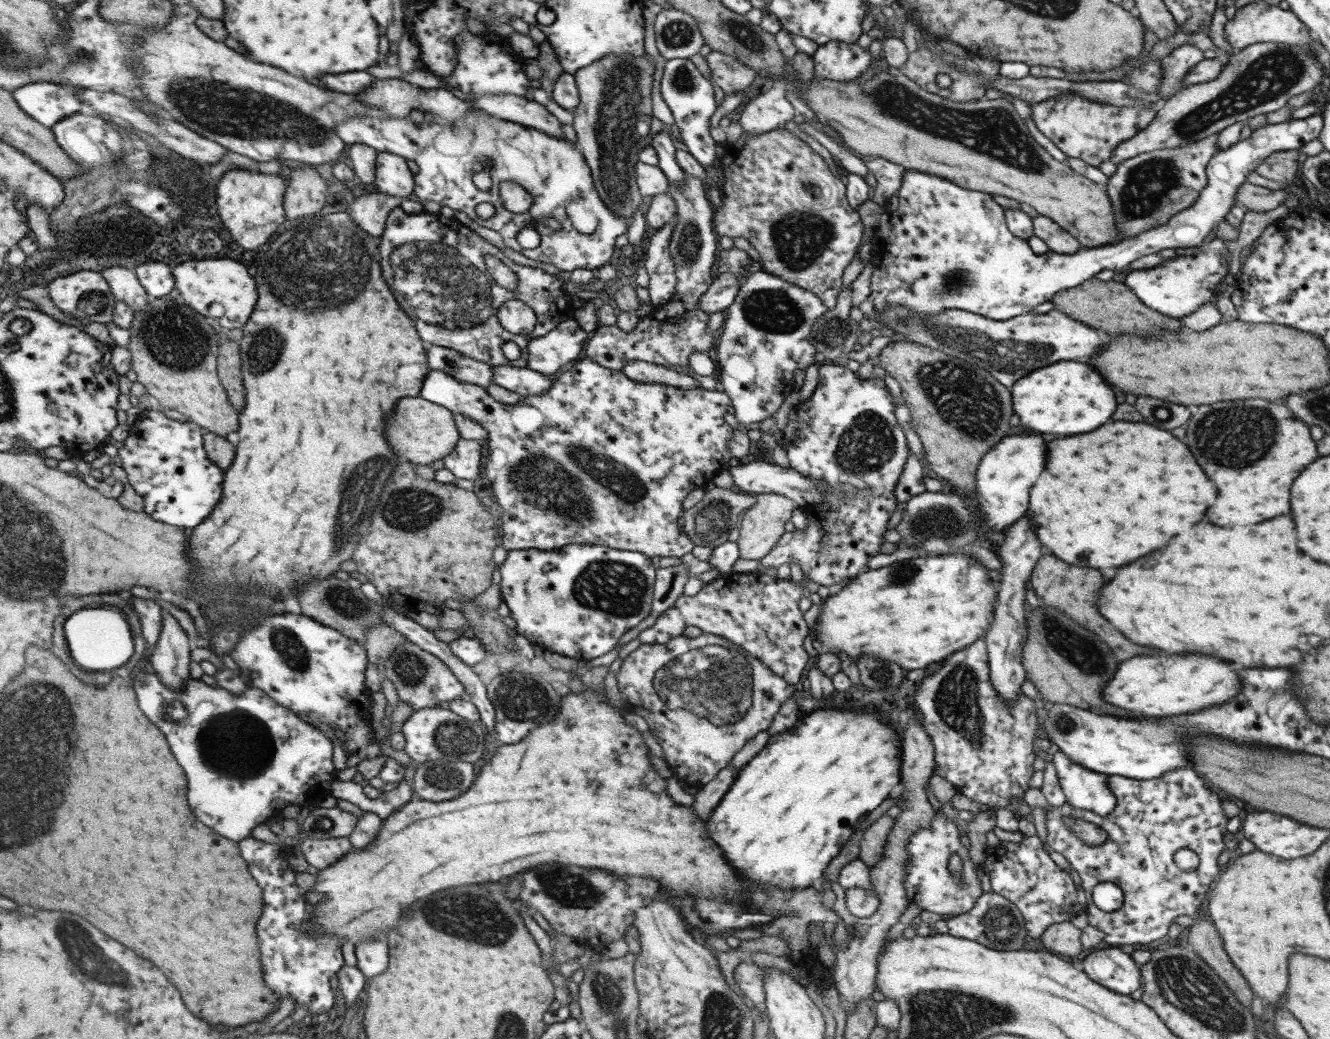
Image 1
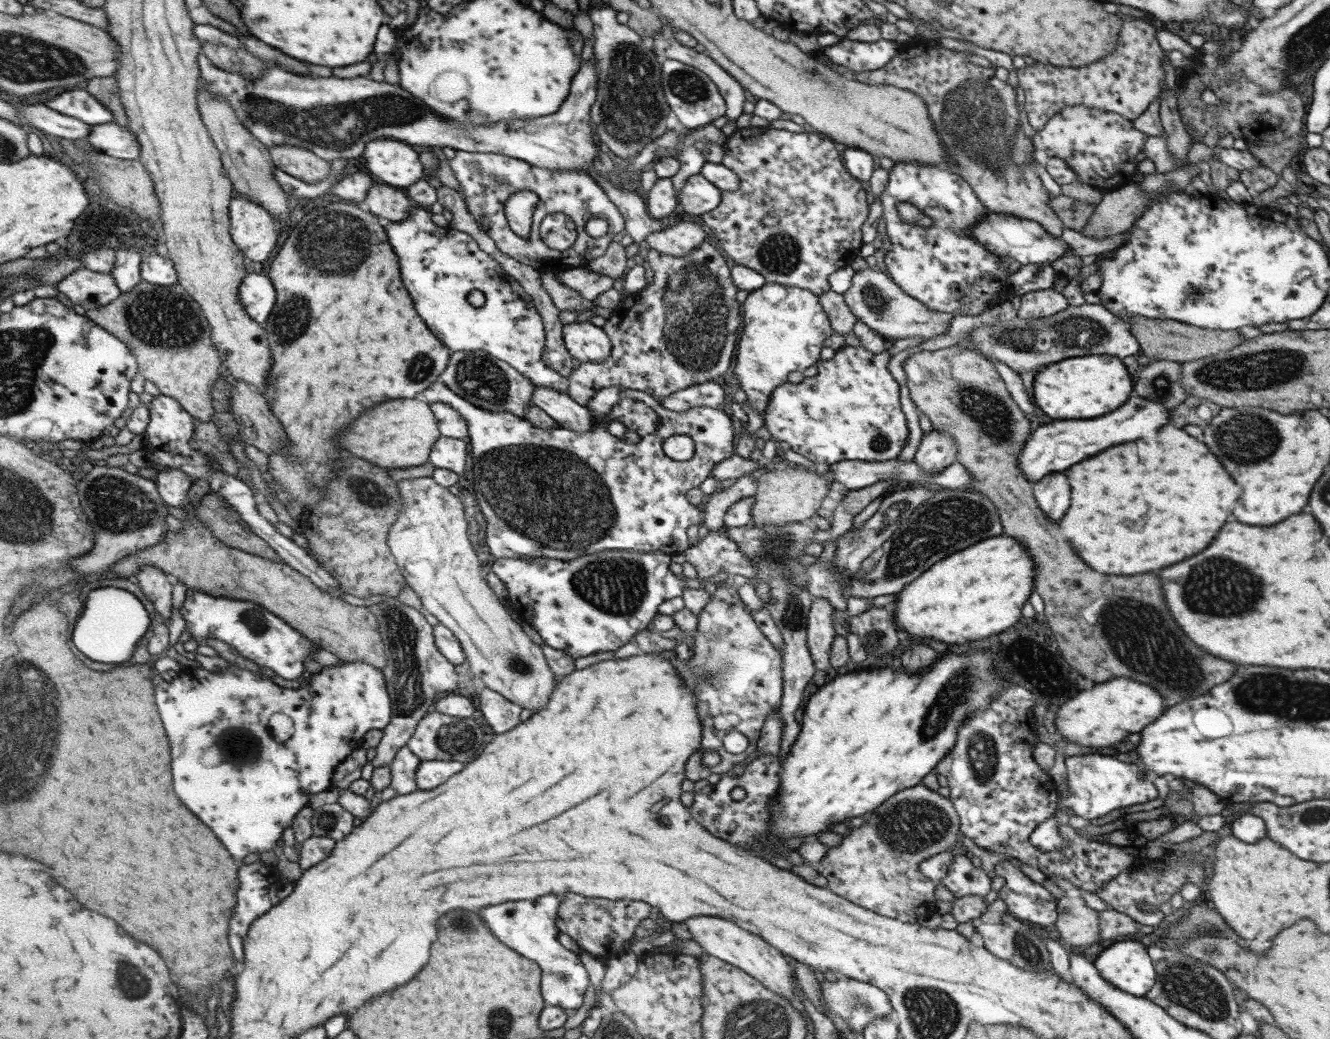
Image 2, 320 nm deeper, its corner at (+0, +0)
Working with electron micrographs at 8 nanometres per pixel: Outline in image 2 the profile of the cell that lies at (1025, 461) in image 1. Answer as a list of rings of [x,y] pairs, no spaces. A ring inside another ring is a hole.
[[[1131,396],[1123,406],[1119,406],[1119,410],[1113,410],[1111,414],[1099,418],[1055,420],[1053,424],[1039,426],[1037,432],[1028,435],[1029,440],[1023,443],[1020,456],[1017,457],[1018,467],[1029,482],[1037,482],[1045,474],[1055,470],[1061,472],[1067,466],[1081,462],[1083,458],[1089,458],[1113,444],[1123,444],[1137,438],[1153,438],[1157,428],[1163,428],[1167,422],[1169,422],[1169,410],[1163,404]]]

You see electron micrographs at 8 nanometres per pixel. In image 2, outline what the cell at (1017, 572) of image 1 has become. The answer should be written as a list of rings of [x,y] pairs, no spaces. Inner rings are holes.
[[[1061,472],[1047,474],[1032,483],[1032,493],[1039,507],[1050,520],[1059,520],[1069,508],[1069,484]]]

